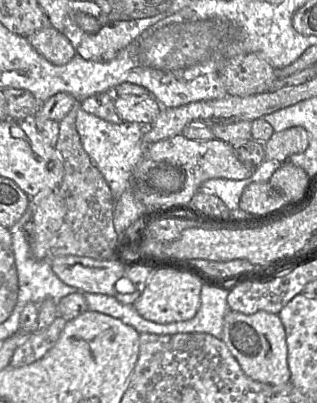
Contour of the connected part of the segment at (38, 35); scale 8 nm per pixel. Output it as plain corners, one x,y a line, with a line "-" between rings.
52,26
25,37
38,53
54,65
65,65
76,54
69,39

